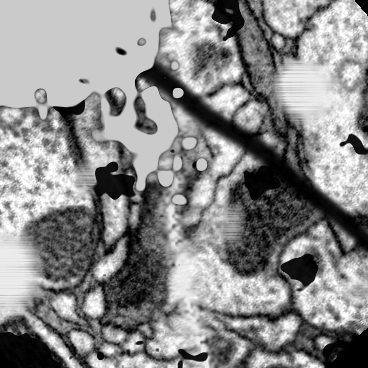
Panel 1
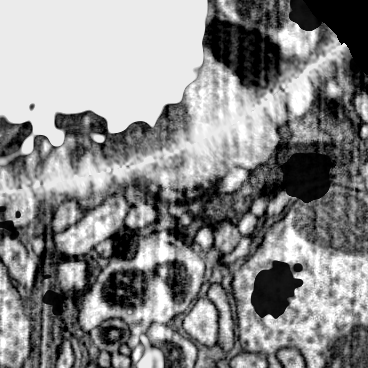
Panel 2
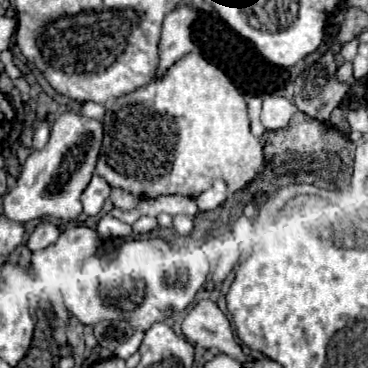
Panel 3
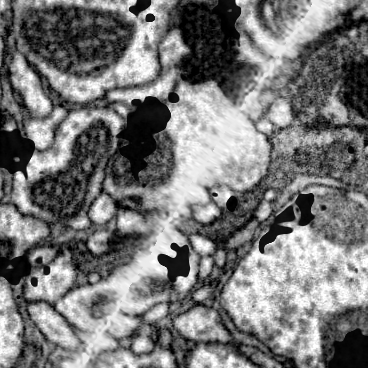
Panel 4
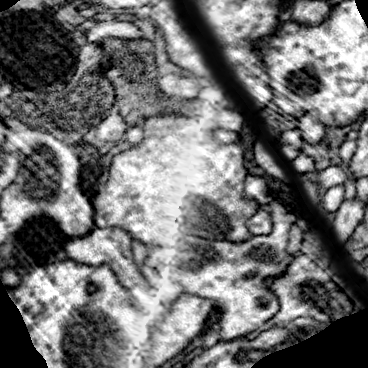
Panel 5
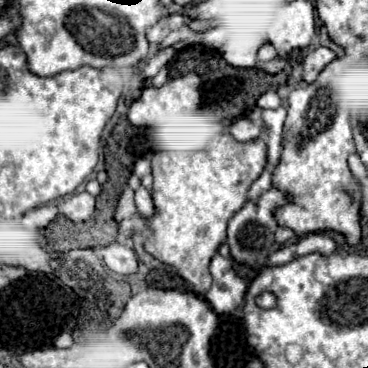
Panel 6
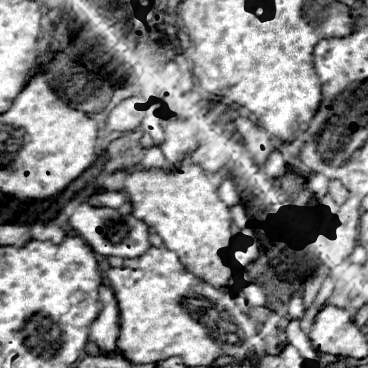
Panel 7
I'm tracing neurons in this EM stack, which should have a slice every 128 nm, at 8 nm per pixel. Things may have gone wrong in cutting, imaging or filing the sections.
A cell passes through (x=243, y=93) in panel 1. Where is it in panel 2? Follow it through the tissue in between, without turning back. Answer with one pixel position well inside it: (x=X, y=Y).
(x=76, y=241)

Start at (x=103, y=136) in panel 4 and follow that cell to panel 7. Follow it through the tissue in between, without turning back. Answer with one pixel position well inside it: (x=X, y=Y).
(x=109, y=233)

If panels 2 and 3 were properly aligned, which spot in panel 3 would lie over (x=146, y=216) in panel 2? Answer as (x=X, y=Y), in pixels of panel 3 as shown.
(x=131, y=222)

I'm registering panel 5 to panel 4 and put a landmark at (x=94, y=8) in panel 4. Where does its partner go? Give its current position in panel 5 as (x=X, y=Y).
(x=55, y=340)

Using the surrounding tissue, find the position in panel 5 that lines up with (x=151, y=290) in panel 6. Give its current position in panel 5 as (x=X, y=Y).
(x=87, y=169)

